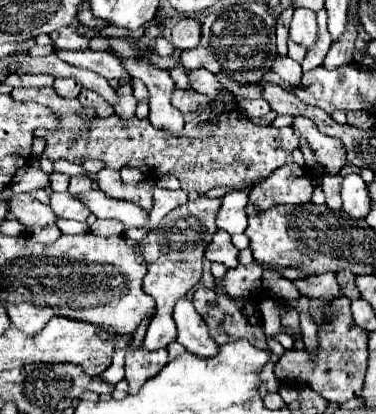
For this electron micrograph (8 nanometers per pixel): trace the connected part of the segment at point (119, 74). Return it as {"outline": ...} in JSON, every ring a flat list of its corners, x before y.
{"outline":[[54,47,54,53,68,65,74,65,80,69,90,69,90,71,102,75,104,79,112,79,112,81,120,81,120,79,130,81,132,79,128,75,128,71,122,67,120,59,116,55,112,55,110,51,92,51,90,47,80,49,80,51,68,51,68,49]]}

